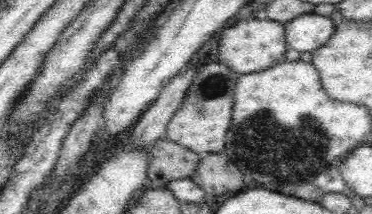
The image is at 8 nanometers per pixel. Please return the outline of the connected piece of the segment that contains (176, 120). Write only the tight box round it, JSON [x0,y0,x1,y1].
[164,62,239,155]

